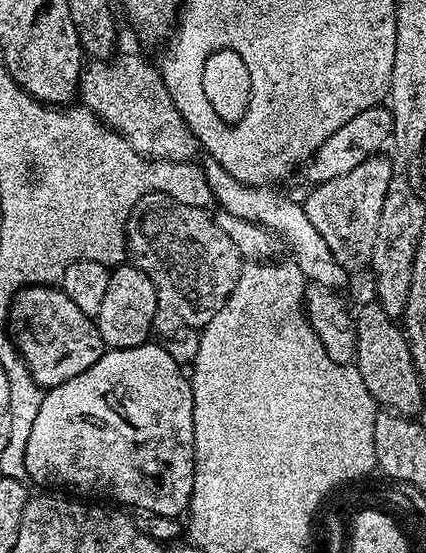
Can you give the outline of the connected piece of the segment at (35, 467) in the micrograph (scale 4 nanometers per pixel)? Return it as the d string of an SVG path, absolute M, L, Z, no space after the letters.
M147 341L132 349L103 350L100 361L84 373L49 388L43 394L40 413L36 413L36 422L28 437L28 449L24 453L26 477L31 484L39 483L42 489L57 489L62 493L73 493L78 497L93 497L98 501L115 499L123 508L139 507L142 513L163 515L169 519L178 519L187 514L190 498L194 492L194 390L190 388L187 372L170 356L165 346L157 347L154 341Z

